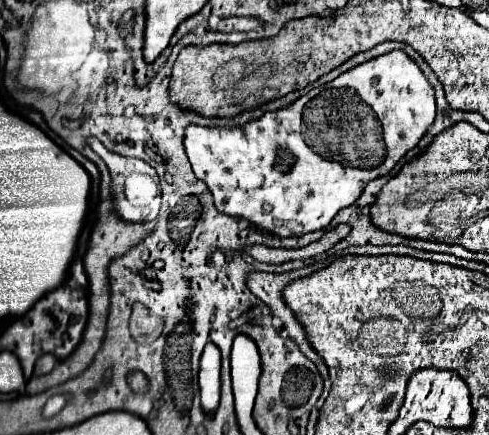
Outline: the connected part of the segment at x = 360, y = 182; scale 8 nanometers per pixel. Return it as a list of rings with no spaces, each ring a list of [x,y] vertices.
[[[391,51],[391,53],[379,55],[375,59],[369,59],[369,61],[361,63],[361,65],[357,65],[357,67],[341,73],[337,79],[333,79],[331,83],[327,83],[323,87],[311,89],[307,95],[299,97],[289,107],[283,107],[283,109],[277,109],[277,111],[267,111],[259,119],[253,119],[253,121],[249,121],[245,125],[239,125],[239,127],[189,125],[185,129],[185,151],[187,151],[187,157],[189,157],[191,165],[193,165],[195,177],[209,187],[209,191],[215,197],[215,205],[217,205],[217,209],[221,213],[231,215],[231,217],[247,219],[255,227],[259,227],[259,229],[263,229],[267,233],[273,233],[277,237],[301,237],[301,235],[311,233],[311,231],[325,229],[331,223],[331,219],[341,209],[353,205],[359,199],[359,195],[363,193],[365,185],[371,179],[377,179],[381,175],[387,175],[399,163],[399,159],[409,149],[413,149],[419,143],[419,139],[429,129],[429,125],[433,123],[433,119],[435,119],[435,97],[433,97],[431,83],[427,81],[427,77],[423,75],[423,71],[419,69],[419,65],[411,57],[407,57],[403,51]]]

